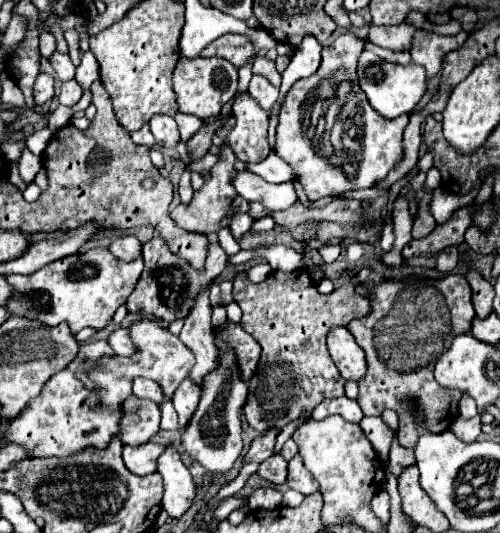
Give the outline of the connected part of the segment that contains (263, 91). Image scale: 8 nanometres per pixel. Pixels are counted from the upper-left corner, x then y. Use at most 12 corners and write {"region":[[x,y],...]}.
{"region":[[252,75],[248,93],[270,115],[278,89],[264,77]]}

